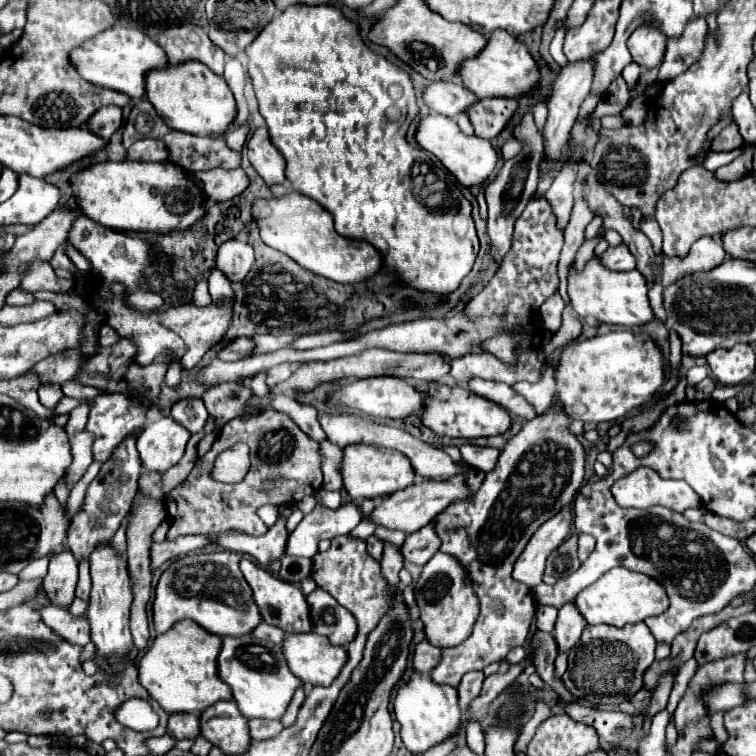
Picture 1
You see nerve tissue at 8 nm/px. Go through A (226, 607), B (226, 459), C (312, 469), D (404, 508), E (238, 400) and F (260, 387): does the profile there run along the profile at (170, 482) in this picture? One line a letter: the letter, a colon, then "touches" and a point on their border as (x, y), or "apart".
A: apart
B: apart
C: touches (185, 478)
D: apart
E: touches (212, 422)
F: apart

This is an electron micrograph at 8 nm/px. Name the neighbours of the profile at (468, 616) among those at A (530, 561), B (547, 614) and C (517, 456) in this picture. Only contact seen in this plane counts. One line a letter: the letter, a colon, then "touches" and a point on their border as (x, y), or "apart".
A: apart
B: apart
C: touches (473, 590)

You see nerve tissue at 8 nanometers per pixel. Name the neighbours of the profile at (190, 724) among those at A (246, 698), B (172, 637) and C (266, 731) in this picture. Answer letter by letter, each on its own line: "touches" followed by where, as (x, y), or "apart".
A: apart
B: touches (184, 712)
C: apart

